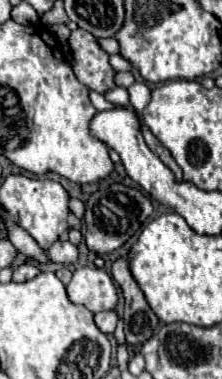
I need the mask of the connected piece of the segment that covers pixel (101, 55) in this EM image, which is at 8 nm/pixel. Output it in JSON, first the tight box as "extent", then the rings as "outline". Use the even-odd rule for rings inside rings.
{"extent":[69,28,117,94],"outline":[[[77,28],[69,36],[69,46],[75,62],[73,72],[79,82],[99,94],[115,88],[117,70],[109,64],[109,54],[99,46],[97,38]]]}

